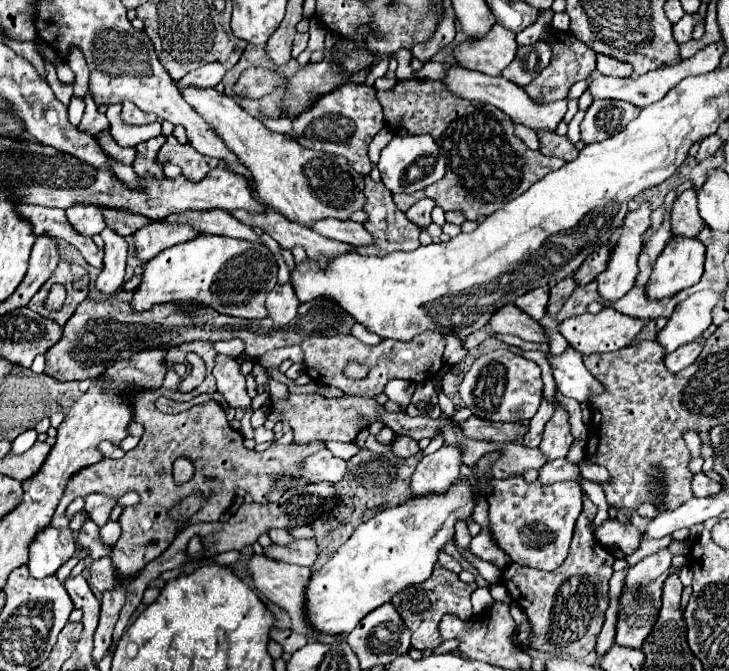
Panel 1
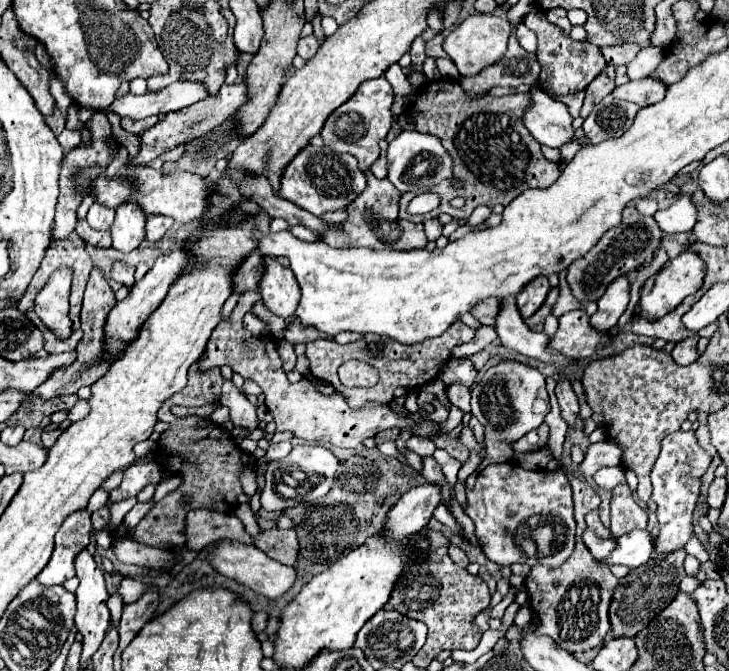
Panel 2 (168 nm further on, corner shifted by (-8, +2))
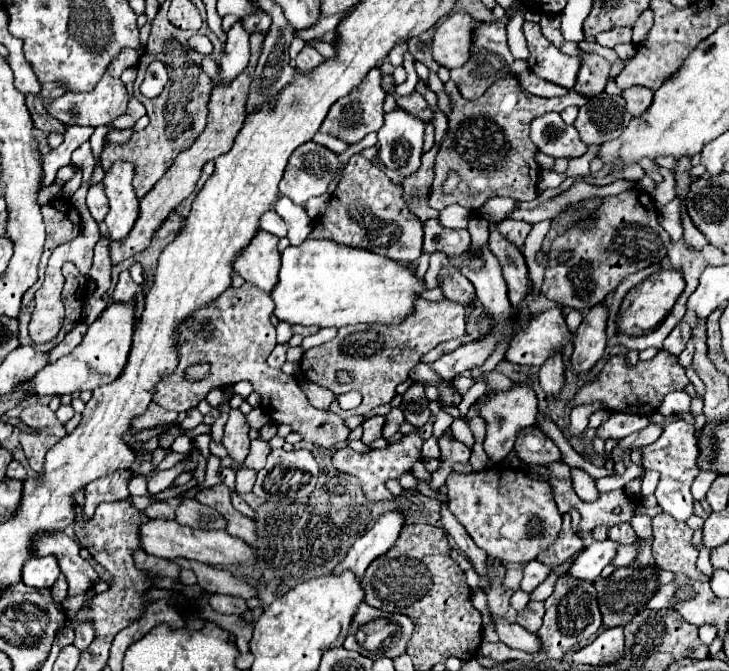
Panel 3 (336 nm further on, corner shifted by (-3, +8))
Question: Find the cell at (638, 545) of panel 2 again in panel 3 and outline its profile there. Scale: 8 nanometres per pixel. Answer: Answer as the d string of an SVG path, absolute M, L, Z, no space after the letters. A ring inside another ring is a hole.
M610 538L606 540L594 540L584 552L578 554L574 564L570 566L570 574L580 580L596 580L604 566L608 566L620 548L620 542L614 542Z

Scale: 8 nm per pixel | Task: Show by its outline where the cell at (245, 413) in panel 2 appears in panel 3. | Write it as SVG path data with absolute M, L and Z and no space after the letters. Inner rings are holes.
M230 408L228 422L224 426L222 444L234 458L232 466L242 464L242 460L248 456L248 446L250 446L248 432L250 432L250 426L246 426L246 414L242 414L238 408Z

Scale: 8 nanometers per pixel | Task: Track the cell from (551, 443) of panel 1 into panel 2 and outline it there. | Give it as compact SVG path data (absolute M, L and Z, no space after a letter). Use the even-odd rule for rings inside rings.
M559 378L555 394L561 406L561 416L565 418L567 424L573 424L579 414L579 402L577 402L577 394L571 388L571 382L567 378Z

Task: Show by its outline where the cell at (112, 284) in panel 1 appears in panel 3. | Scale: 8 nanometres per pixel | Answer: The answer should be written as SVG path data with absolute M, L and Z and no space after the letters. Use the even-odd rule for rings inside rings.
M114 162L110 170L104 174L104 192L110 200L110 212L106 216L106 226L110 232L110 240L122 240L130 234L130 228L134 228L134 220L138 218L138 196L132 190L132 178L134 178L134 166L130 162Z

